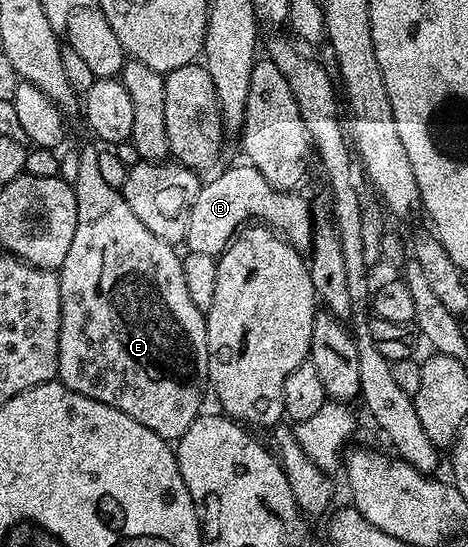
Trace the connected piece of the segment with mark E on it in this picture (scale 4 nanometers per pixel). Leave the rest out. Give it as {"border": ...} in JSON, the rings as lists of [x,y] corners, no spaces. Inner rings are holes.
{"border":[[[93,149],[79,152],[80,165],[73,183],[77,198],[77,230],[65,262],[57,269],[61,286],[58,383],[85,398],[105,402],[141,422],[162,440],[177,442],[201,414],[203,391],[209,388],[207,317],[185,286],[183,256],[133,214],[122,191],[103,177]]]}

